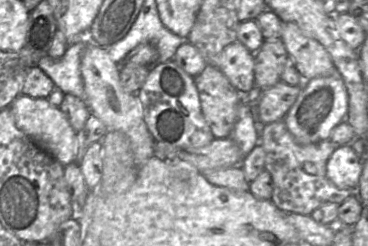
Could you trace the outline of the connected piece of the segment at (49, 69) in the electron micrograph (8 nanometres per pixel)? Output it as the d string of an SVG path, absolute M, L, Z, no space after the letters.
M85 40L70 44L63 57L52 59L49 55L37 63L41 70L51 78L55 86L65 94L74 95L84 101L84 82L81 75L81 58L87 46Z

